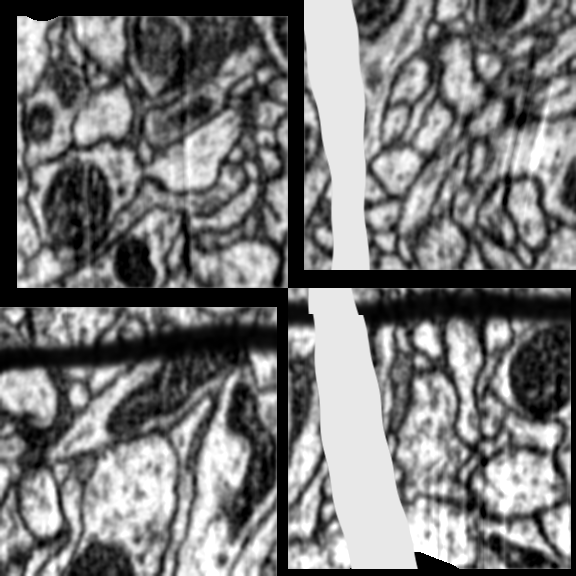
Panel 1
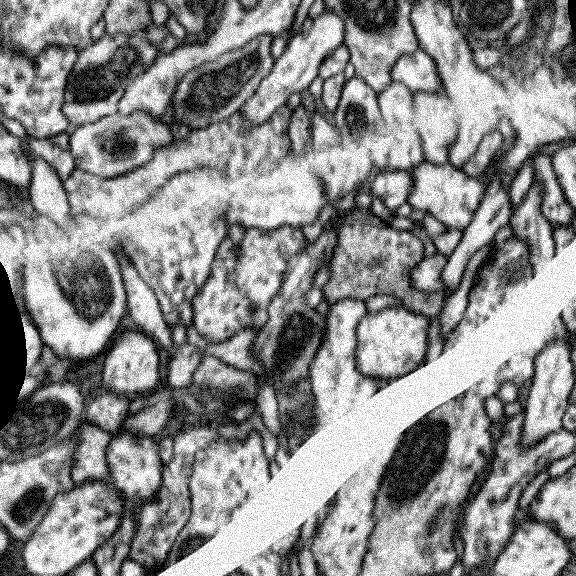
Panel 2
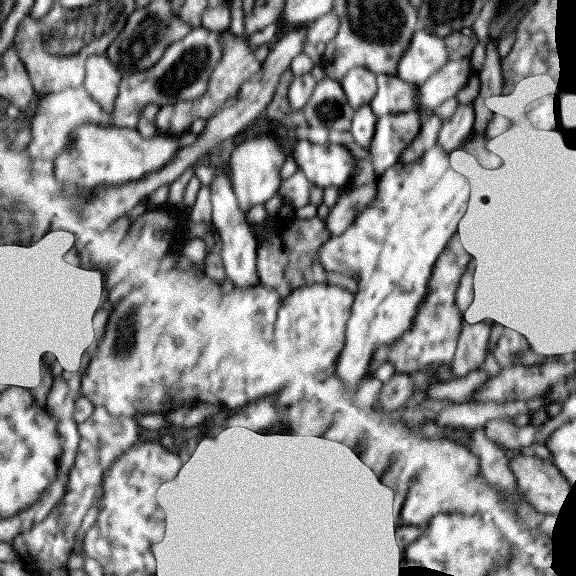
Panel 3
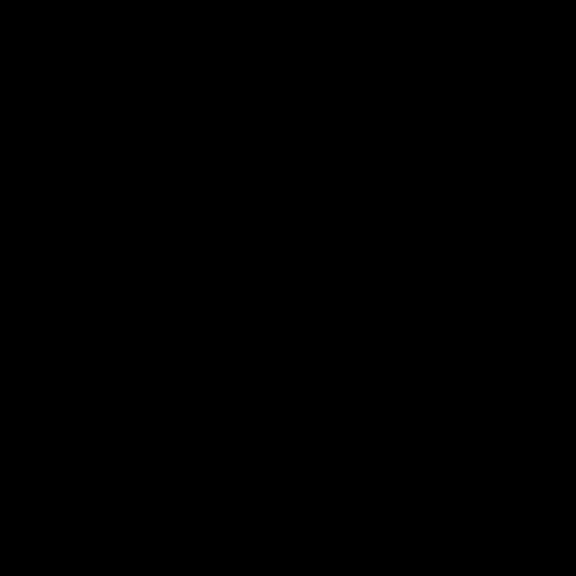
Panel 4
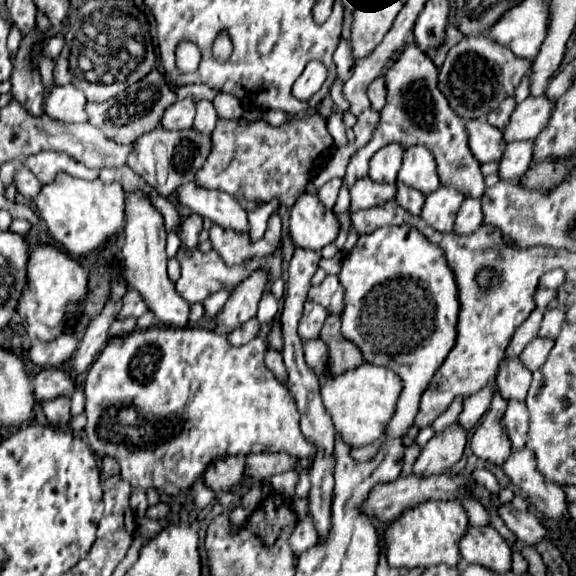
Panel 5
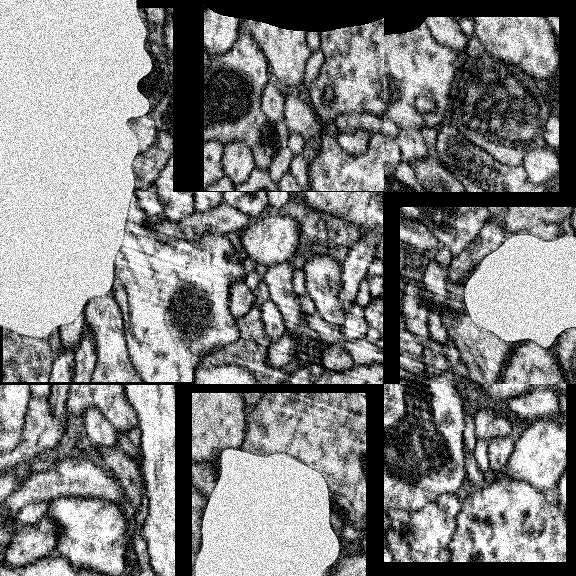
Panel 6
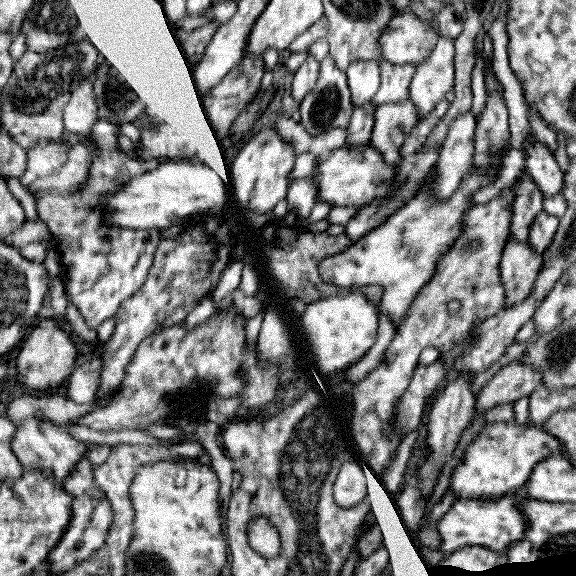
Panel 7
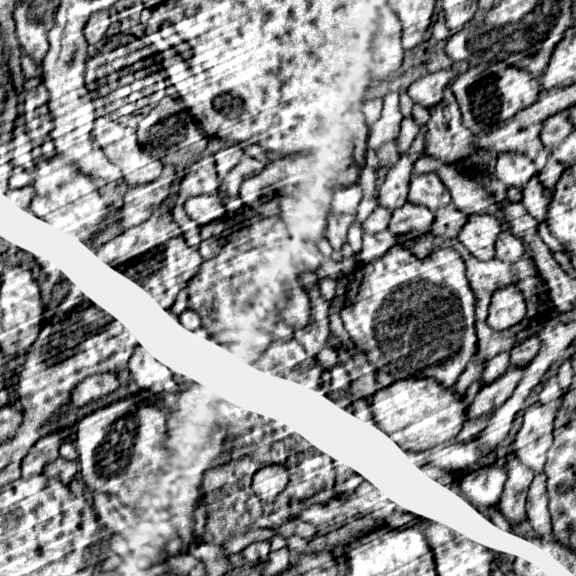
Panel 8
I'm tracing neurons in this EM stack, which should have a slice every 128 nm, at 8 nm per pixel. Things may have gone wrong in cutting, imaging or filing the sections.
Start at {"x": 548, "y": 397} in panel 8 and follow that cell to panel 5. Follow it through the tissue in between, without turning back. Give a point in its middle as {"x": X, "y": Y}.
{"x": 534, "y": 357}

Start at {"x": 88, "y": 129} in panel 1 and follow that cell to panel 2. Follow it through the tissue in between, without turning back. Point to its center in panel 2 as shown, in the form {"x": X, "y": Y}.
{"x": 275, "y": 13}

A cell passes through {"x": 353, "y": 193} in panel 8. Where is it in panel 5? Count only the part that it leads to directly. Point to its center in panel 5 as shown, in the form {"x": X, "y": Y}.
{"x": 417, "y": 113}

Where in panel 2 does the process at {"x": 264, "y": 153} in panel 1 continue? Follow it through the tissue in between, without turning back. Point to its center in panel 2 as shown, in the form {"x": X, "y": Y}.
{"x": 322, "y": 134}

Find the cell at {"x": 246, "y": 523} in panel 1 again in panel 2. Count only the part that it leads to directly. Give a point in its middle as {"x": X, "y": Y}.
{"x": 344, "y": 396}

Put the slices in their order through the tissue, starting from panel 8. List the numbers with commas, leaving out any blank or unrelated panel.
8, 5, 6, 3, 7, 2, 1

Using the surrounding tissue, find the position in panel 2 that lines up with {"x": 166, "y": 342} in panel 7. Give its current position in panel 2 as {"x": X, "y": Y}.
{"x": 231, "y": 336}

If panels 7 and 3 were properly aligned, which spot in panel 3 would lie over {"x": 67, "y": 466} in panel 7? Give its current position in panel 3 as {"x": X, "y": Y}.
{"x": 48, "y": 417}

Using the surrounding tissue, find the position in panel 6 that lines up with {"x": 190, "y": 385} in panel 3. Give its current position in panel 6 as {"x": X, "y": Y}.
{"x": 342, "y": 484}

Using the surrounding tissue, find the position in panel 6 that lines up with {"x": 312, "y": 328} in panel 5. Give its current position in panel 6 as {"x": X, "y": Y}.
{"x": 272, "y": 341}

